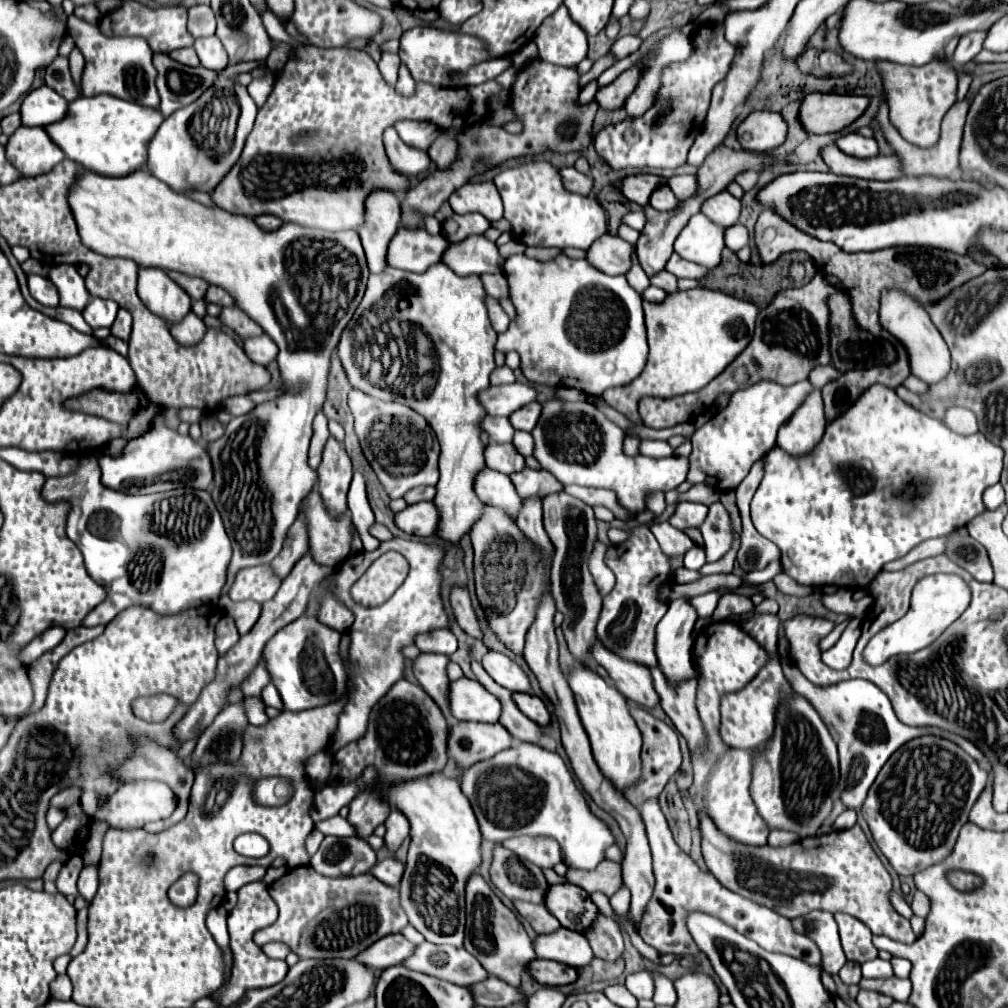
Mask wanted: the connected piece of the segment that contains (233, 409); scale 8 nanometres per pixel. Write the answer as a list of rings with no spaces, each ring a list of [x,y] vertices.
[[[232,396],[222,402],[222,410],[226,410],[232,416],[240,416],[244,412],[250,412],[252,408],[254,408],[254,404],[248,396]]]

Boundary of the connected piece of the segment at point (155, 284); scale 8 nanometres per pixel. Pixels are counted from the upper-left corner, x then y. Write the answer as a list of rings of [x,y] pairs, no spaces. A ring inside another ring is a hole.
[[[142,268],[138,272],[140,300],[166,322],[180,320],[190,312],[190,296],[162,268]]]

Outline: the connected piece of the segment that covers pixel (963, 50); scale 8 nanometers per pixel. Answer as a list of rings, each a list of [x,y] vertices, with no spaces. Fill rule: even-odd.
[[[974,32],[972,36],[964,36],[964,40],[960,40],[956,46],[954,62],[956,64],[968,64],[982,50],[984,36],[986,36],[986,32]]]

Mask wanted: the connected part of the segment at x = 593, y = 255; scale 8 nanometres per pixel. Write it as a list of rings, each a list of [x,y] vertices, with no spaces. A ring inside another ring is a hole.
[[[606,234],[604,238],[596,240],[592,248],[588,248],[588,262],[596,264],[602,272],[608,274],[626,274],[632,268],[632,244],[622,240],[620,236]]]

